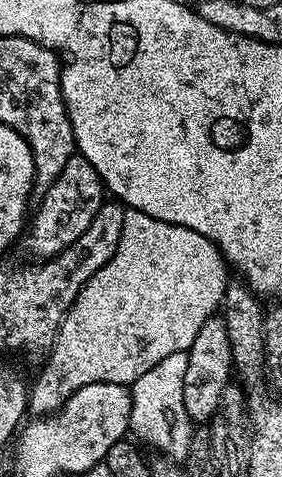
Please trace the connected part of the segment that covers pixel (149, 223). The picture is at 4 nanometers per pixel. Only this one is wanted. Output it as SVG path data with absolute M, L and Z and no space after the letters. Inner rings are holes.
M125 208L122 231L114 255L80 288L60 325L56 342L47 354L44 370L33 380L28 407L33 414L51 415L63 407L66 399L90 383L118 383L131 387L150 367L166 355L187 353L202 323L221 308L230 280L230 266L220 249L206 235L174 223L162 223L137 209Z

